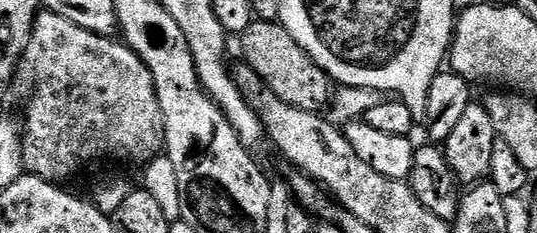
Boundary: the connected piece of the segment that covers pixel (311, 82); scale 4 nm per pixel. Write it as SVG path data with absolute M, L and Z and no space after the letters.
M253 22L249 25L249 29L245 29L241 43L243 43L242 62L251 67L264 87L277 97L281 97L285 105L293 105L297 109L316 113L330 108L333 80L316 65L313 57L309 57L309 53L305 53L305 49L301 49L301 45L297 45L297 41L293 41L293 37L283 28L282 23Z

